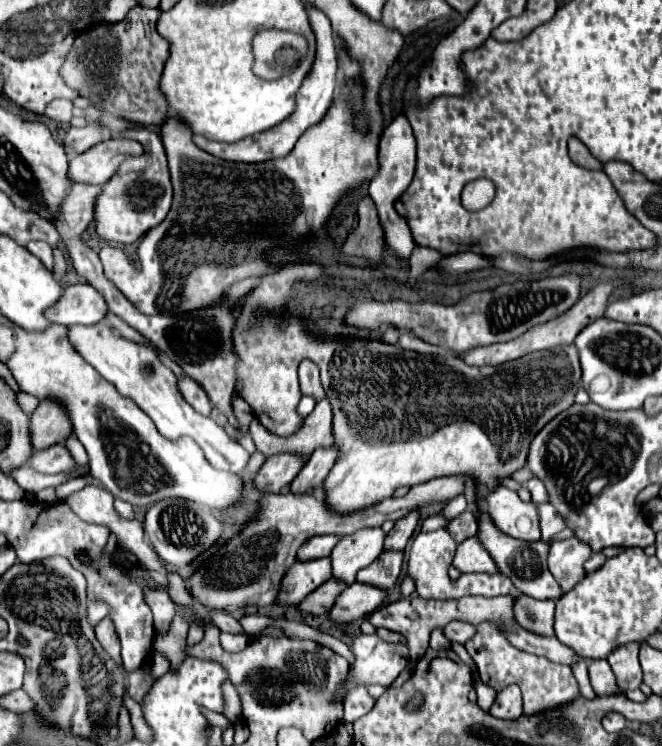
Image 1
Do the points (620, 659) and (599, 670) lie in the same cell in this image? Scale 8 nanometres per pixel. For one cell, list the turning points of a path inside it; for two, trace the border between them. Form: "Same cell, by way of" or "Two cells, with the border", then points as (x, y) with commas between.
Two cells, with the border (606, 659), (612, 668), (613, 674), (616, 676), (616, 681), (621, 690), (626, 692)

